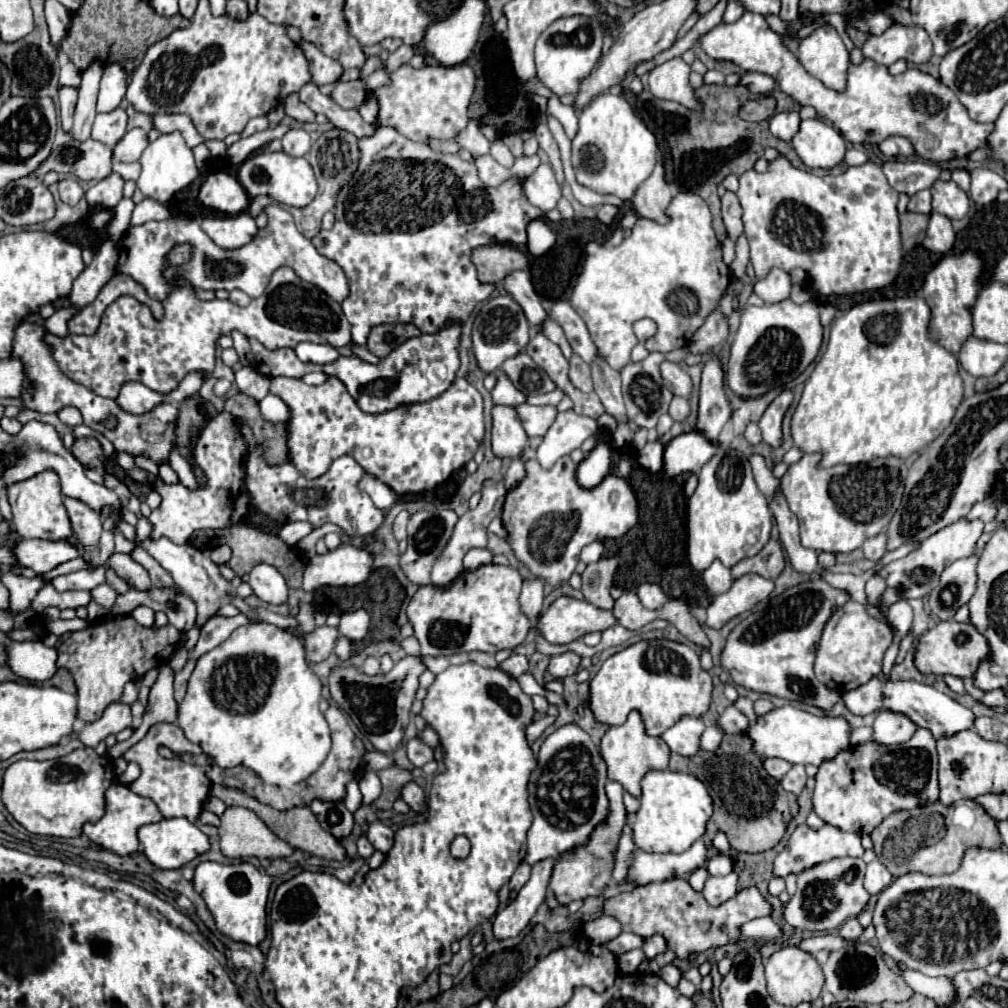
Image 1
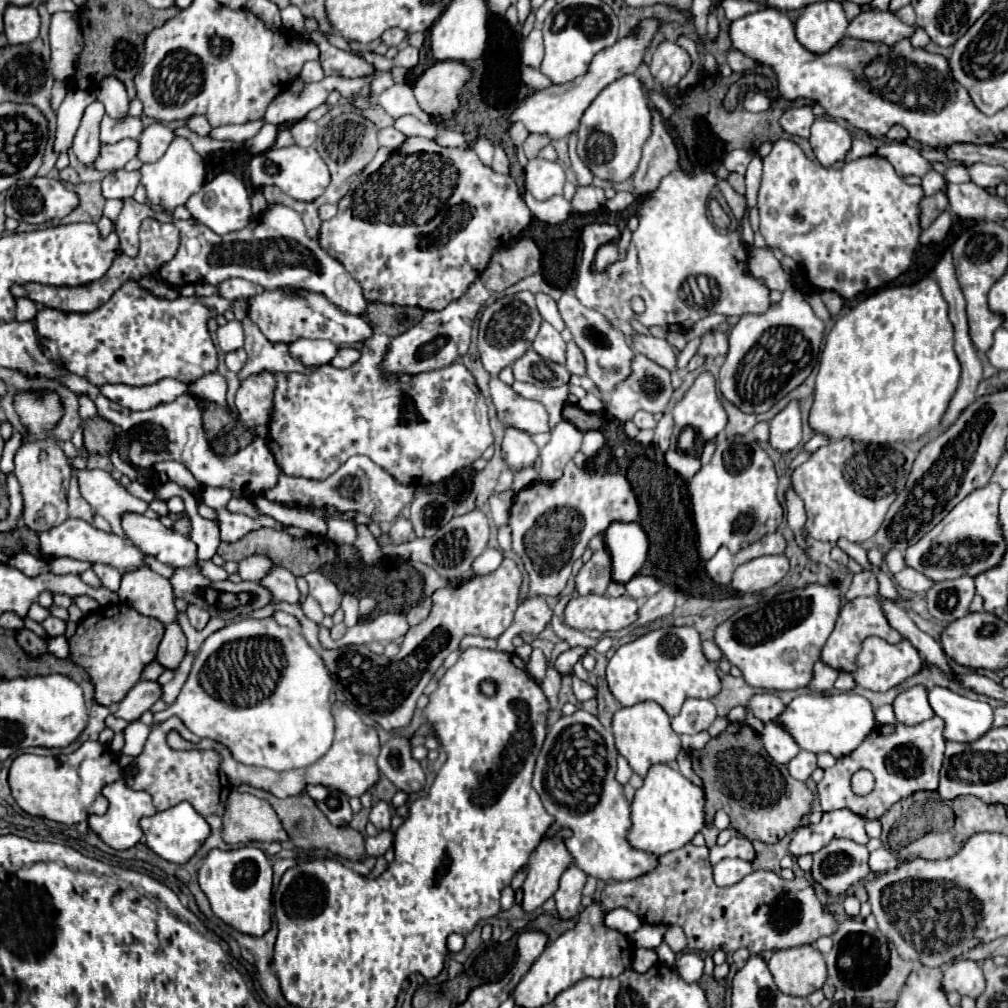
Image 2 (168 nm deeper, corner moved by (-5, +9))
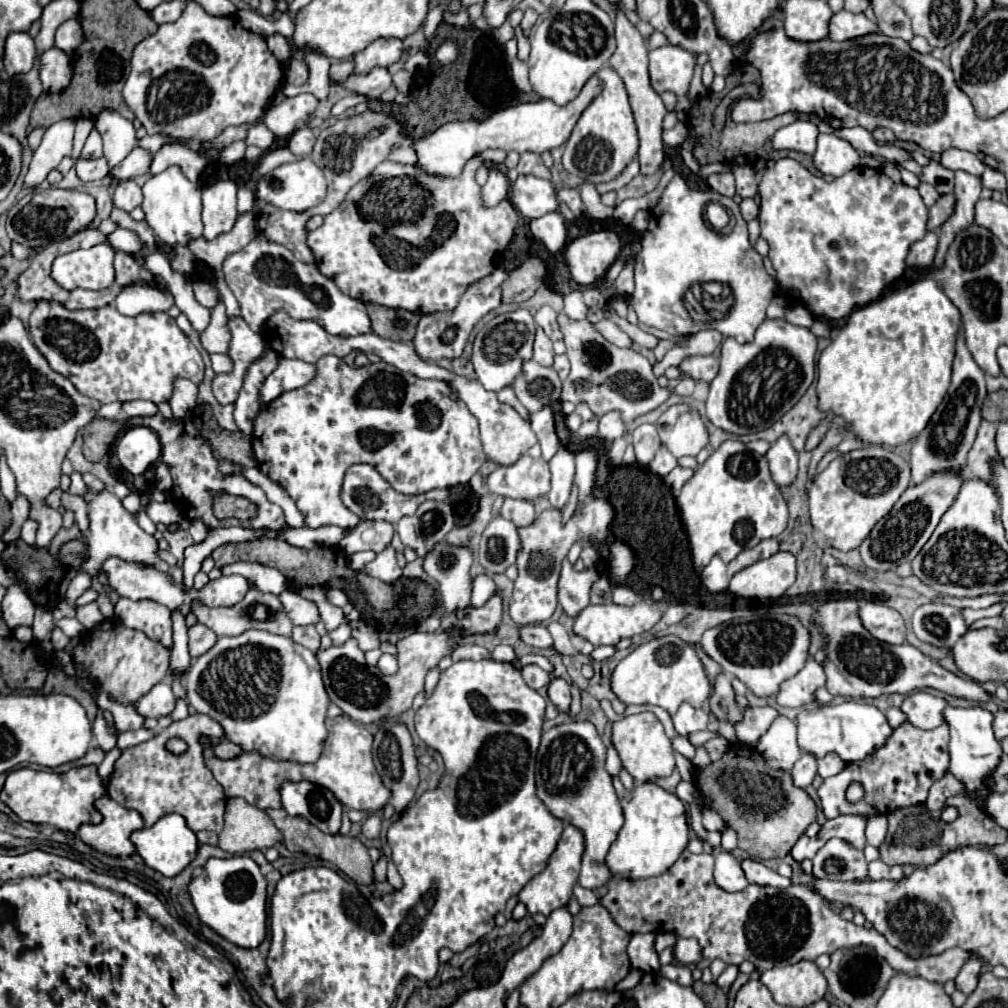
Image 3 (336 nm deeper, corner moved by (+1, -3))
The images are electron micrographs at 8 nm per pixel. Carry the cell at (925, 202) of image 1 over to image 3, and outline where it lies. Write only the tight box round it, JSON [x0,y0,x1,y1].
[918,184,940,208]

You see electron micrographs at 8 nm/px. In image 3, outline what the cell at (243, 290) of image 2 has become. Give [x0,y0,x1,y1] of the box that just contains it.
[194,280,220,308]

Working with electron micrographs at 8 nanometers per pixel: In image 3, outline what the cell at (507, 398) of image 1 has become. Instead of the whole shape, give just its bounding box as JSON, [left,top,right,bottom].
[530,406,560,460]

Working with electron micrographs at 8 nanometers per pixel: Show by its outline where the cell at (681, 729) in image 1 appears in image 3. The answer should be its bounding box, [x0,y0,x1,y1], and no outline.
[672,704,710,736]

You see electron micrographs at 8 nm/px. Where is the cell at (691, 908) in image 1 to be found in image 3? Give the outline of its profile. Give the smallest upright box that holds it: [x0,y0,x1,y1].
[602,850,970,984]

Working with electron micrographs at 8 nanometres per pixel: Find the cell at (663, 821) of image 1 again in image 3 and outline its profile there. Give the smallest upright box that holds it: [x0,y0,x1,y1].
[606,782,690,880]

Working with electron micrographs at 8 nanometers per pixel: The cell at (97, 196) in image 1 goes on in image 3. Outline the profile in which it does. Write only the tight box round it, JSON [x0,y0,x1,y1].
[114,180,142,212]

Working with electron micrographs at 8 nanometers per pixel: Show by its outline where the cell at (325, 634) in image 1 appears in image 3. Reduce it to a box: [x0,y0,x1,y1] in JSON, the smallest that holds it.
[330,624,350,646]

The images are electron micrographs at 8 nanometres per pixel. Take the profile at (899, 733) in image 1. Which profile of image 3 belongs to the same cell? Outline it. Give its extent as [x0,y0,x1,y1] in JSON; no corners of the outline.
[902,692,948,730]

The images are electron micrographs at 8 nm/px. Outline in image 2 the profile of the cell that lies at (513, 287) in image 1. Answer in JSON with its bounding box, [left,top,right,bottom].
[536,294,564,332]

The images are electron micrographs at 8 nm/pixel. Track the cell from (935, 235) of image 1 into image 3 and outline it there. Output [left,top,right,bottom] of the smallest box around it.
[906,232,938,268]

